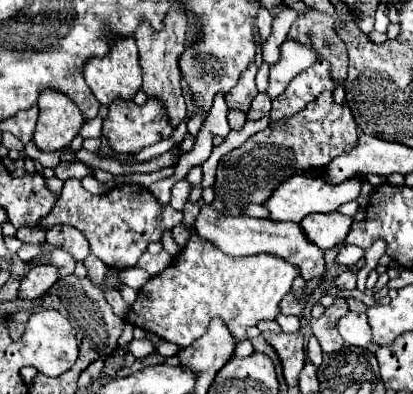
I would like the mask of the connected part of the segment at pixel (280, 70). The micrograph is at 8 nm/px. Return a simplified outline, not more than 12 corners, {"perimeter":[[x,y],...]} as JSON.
{"perimeter":[[281,45],[281,59],[271,67],[267,95],[275,99],[289,81],[317,61],[311,47]]}

